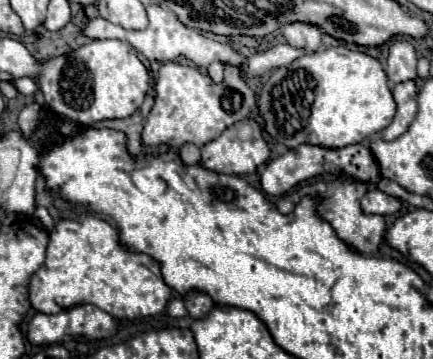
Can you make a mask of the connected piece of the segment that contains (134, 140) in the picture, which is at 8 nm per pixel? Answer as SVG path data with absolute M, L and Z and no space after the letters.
M136 112L136 114L132 114L130 118L124 118L124 120L102 120L102 122L90 124L86 128L114 128L114 130L124 132L128 154L138 156L142 152L142 140L140 140L142 124L144 124L144 116L140 112Z

